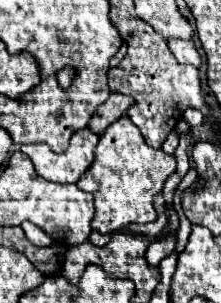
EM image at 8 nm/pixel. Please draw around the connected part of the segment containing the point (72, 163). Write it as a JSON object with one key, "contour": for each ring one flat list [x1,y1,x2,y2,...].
{"contour":[[84,128,74,134,74,138,70,140,70,148,64,154,52,152,46,144,28,144,20,146,20,150,28,154,42,178,58,184,76,184,96,158,94,152,98,140,98,134,94,134,90,128]]}

